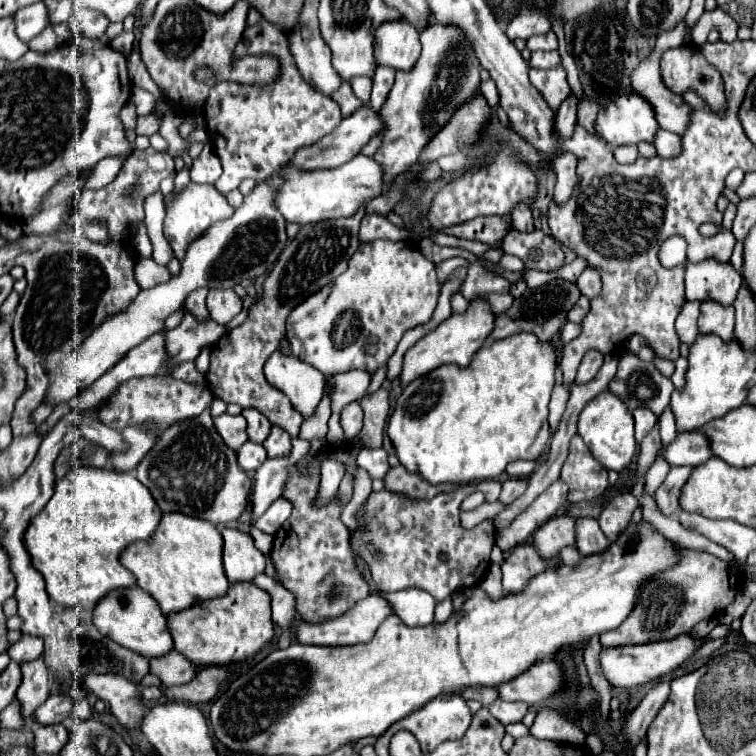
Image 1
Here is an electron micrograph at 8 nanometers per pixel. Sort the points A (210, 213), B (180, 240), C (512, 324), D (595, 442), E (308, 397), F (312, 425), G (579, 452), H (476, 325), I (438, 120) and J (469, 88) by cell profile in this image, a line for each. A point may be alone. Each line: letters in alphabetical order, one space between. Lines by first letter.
A B
C
D
E
F
G
H
I J

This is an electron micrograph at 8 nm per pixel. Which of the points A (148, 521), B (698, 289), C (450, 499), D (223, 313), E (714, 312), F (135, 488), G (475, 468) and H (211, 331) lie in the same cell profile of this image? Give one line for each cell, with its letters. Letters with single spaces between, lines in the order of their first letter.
A F
B
C
D
E
G
H

